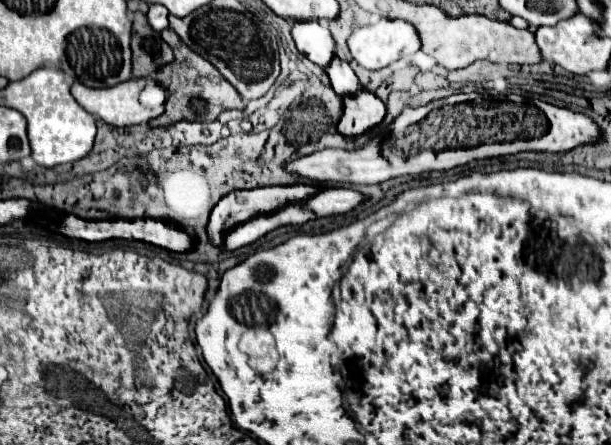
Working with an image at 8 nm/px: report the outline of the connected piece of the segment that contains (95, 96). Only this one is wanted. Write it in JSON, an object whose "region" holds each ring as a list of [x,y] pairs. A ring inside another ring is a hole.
{"region":[[[131,78],[123,84],[115,84],[111,88],[89,88],[89,86],[83,86],[81,82],[73,82],[71,86],[71,94],[73,98],[93,116],[99,116],[103,122],[111,124],[111,126],[133,126],[133,124],[141,124],[141,122],[147,122],[155,116],[159,116],[163,112],[163,108],[157,108],[157,110],[145,110],[139,102],[137,102],[137,92],[147,84],[147,78]]]}

